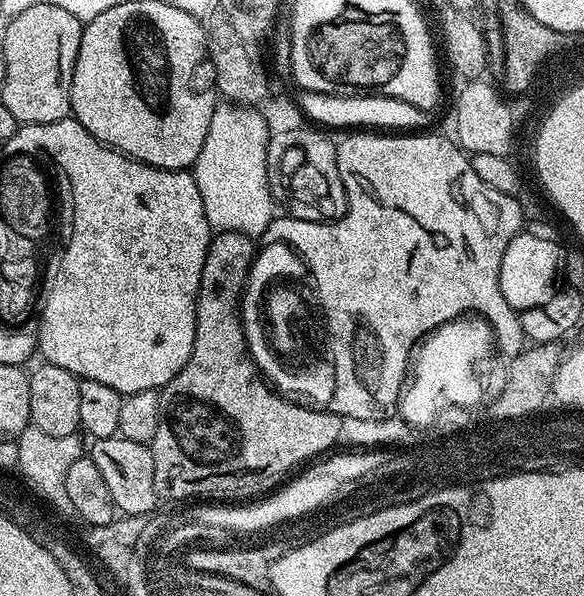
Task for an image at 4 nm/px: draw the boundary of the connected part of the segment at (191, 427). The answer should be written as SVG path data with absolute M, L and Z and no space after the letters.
M219 231L211 238L210 248L204 257L204 269L200 273L200 289L198 290L198 300L196 301L196 333L194 334L194 344L192 345L192 357L188 357L184 369L180 369L180 373L176 373L176 377L172 377L172 381L168 381L165 387L161 388L160 425L156 429L156 437L148 445L152 453L153 468L155 470L155 489L158 492L159 500L190 499L193 495L203 495L201 498L206 501L242 501L247 497L262 497L274 491L295 469L325 456L331 450L329 447L334 442L336 444L339 442L342 433L341 418L329 409L315 409L310 405L301 407L301 402L291 401L289 398L283 397L267 382L250 355L249 345L246 343L245 329L242 325L242 307L244 304L242 290L247 290L250 267L253 265L256 256L254 243L255 240L251 236L244 233L236 233L235 231Z

